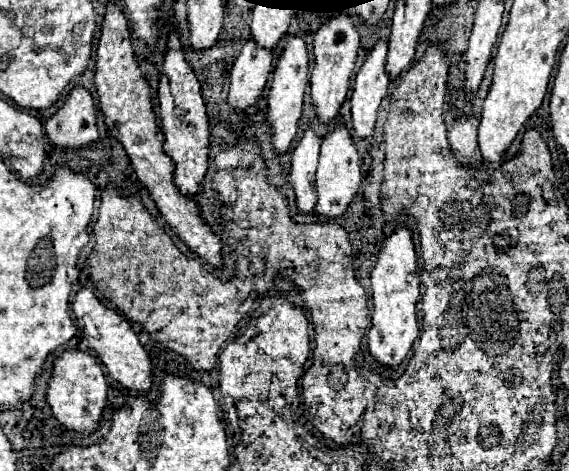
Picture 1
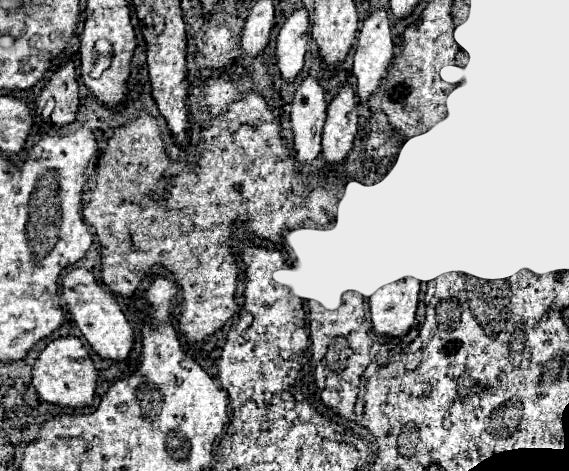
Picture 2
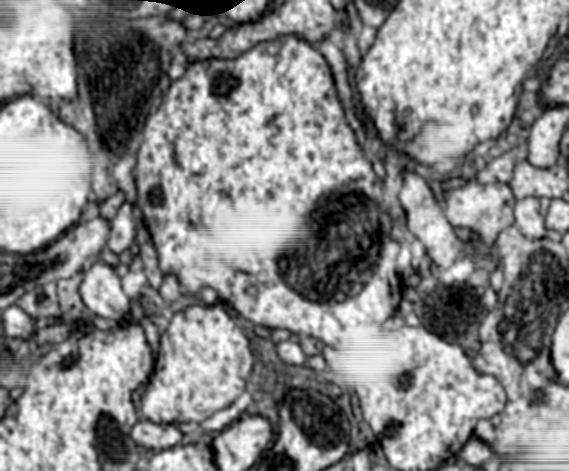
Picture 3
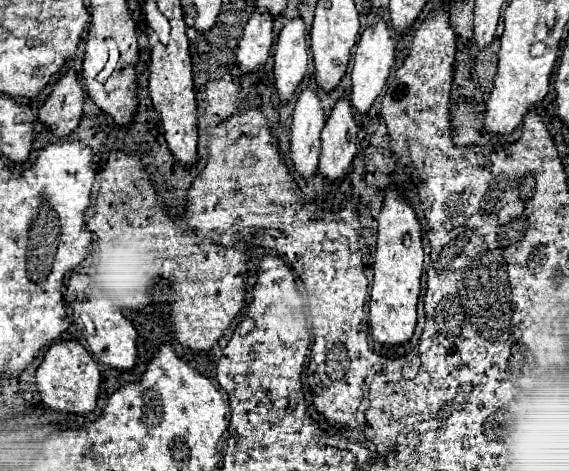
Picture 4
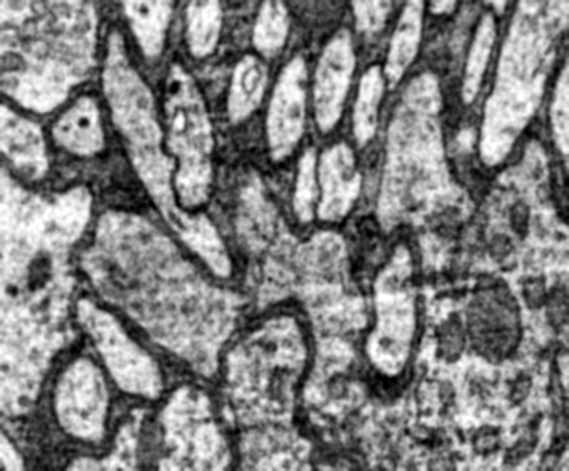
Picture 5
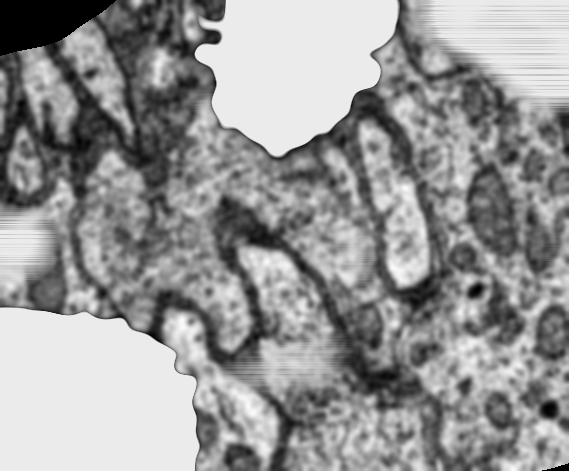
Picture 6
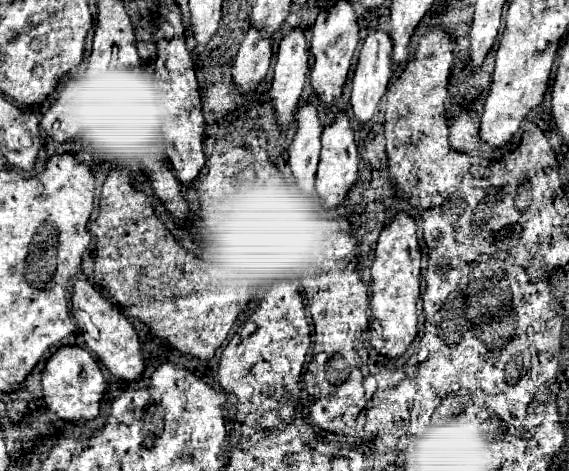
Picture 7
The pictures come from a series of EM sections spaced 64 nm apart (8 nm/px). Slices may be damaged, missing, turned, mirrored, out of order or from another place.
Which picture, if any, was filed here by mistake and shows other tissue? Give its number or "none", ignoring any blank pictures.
3

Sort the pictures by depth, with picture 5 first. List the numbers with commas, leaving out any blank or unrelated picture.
5, 1, 7, 4, 2, 6

